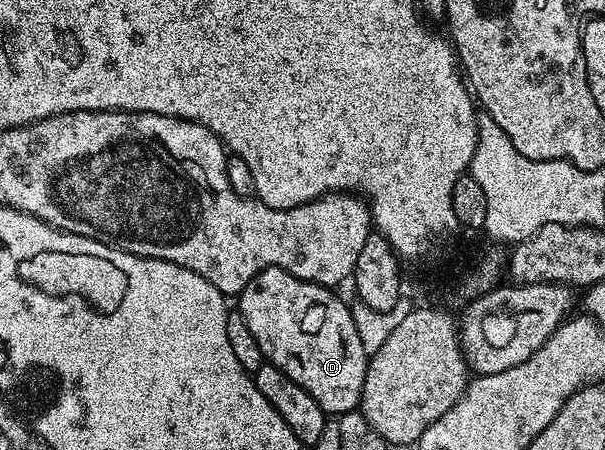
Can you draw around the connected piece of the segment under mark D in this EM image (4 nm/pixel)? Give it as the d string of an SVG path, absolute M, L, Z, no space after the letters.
M265 267L236 299L237 310L252 329L263 360L292 377L330 417L353 411L361 404L368 362L350 307L334 294L321 283L301 279L279 267Z

